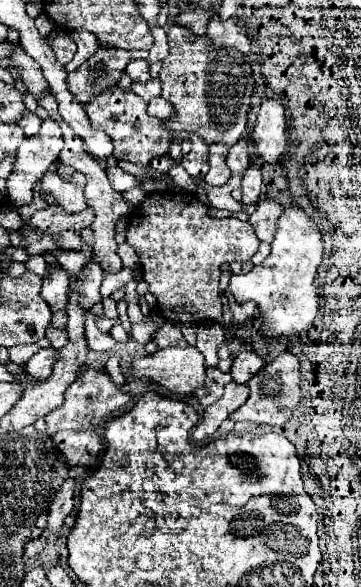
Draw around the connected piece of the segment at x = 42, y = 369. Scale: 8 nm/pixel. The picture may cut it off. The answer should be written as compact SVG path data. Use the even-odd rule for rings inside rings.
M41 348L37 354L29 358L29 362L25 364L25 372L35 378L45 380L49 378L57 360L59 360L59 352L55 348Z

